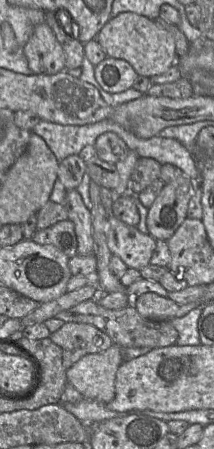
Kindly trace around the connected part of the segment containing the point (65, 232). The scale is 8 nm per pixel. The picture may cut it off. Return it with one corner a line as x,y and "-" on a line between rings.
69,219
56,223
43,230
37,230
32,240
37,244
55,246
69,259
78,254
75,227

